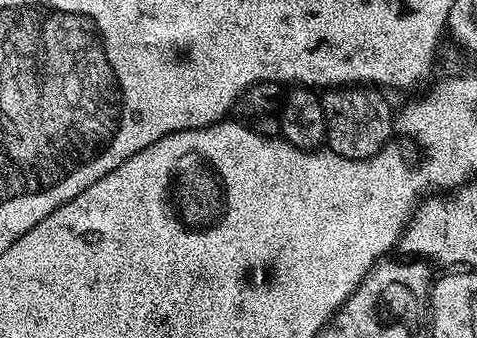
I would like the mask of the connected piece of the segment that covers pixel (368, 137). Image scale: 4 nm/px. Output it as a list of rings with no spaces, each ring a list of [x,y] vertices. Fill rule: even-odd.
[[[349,85],[347,87],[334,87],[323,92],[320,104],[326,117],[328,126],[327,150],[335,155],[350,157],[351,159],[369,159],[377,155],[383,147],[389,146],[394,135],[394,107],[391,107],[382,96],[381,92],[372,85]]]

